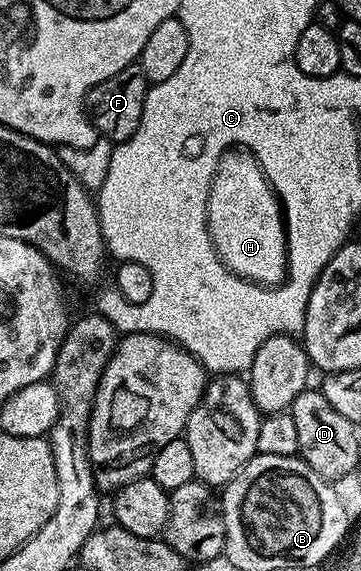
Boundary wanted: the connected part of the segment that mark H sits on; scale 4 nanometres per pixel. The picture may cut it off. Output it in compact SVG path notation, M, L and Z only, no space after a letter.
M232 148L227 150L221 156L221 160L215 169L215 175L209 188L207 197L207 231L211 237L211 243L215 245L215 250L219 254L220 260L227 266L228 270L247 279L248 282L257 282L261 286L277 286L287 276L287 228L283 225L283 207L279 204L279 196L275 189L271 187L270 180L263 175L263 169L259 167L259 161L252 154L247 153L242 148Z

